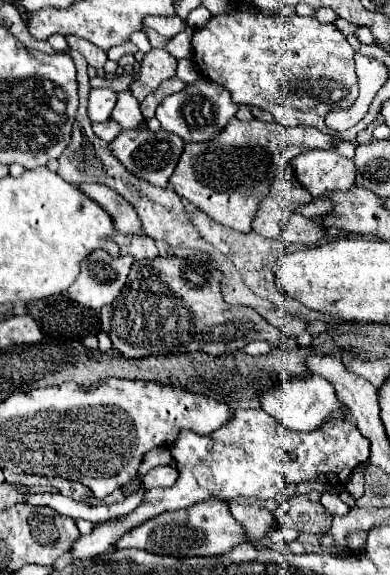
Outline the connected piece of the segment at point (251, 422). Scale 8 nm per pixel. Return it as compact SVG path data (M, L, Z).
M235 409L233 419L225 427L213 431L213 435L197 435L189 429L181 431L171 447L179 471L177 483L169 489L151 489L145 493L145 501L127 517L95 525L93 533L81 535L81 539L73 543L73 553L77 559L107 553L125 531L143 521L165 511L185 509L205 499L231 501L239 495L251 501L267 501L275 499L287 485L319 479L337 479L339 485L345 485L353 469L369 459L369 447L369 439L365 439L347 417L337 419L337 423L325 423L325 427L319 427L317 431L299 433L277 423L277 419L263 409Z

